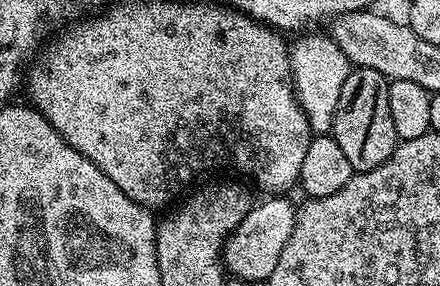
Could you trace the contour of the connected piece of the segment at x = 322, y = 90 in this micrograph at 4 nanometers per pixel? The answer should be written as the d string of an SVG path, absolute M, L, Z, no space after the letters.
M308 31L297 36L291 42L288 62L292 68L292 87L296 90L296 99L308 120L313 134L324 135L331 130L334 123L334 111L338 107L338 95L342 95L342 83L350 72L348 56L332 41L331 36L324 37L320 31Z

